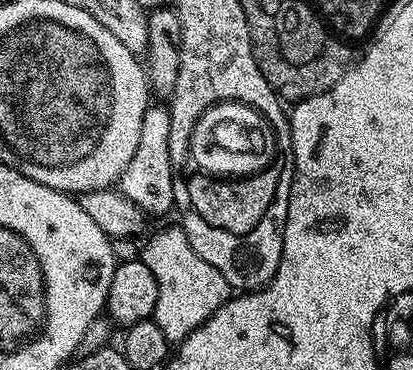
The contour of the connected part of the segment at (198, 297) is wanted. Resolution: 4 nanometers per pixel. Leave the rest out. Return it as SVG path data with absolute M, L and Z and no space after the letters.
M182 227L165 228L153 235L139 256L157 280L158 300L154 306L152 319L157 322L157 326L160 327L169 344L178 344L185 339L193 330L199 328L204 321L208 320L233 294L232 288L225 281L225 276L198 257L193 244L189 242Z

